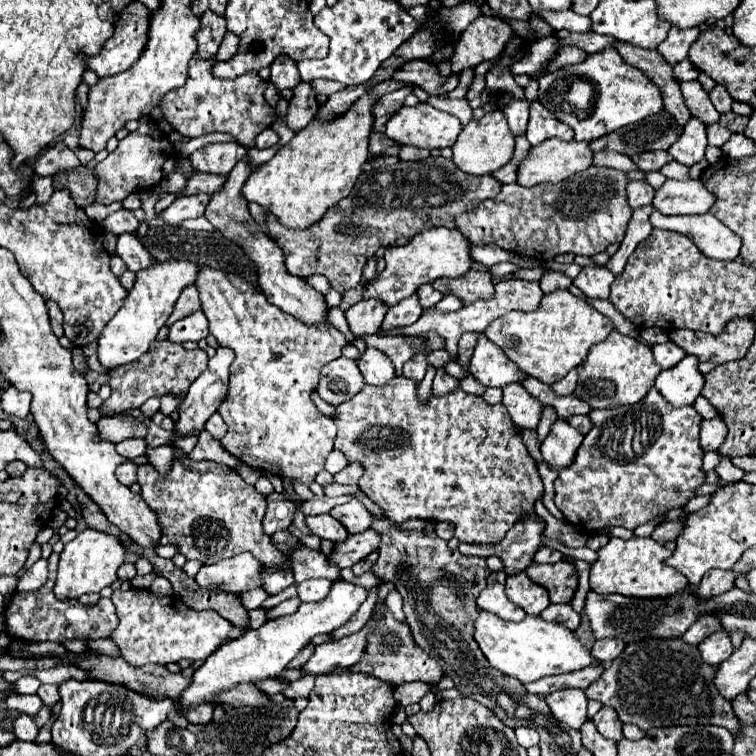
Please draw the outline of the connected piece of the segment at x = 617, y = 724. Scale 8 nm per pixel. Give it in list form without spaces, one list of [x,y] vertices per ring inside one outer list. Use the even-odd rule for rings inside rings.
[[[601,707],[601,711],[593,717],[593,723],[603,737],[607,737],[611,741],[621,741],[623,739],[623,731],[621,731],[623,723],[619,721],[617,713],[611,707]]]

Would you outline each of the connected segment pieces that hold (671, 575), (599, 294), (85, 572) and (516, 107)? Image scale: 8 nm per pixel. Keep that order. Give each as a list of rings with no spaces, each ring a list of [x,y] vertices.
[[[611,537],[611,541],[597,553],[599,559],[597,563],[591,565],[591,591],[599,595],[619,593],[635,599],[665,599],[683,593],[687,587],[683,575],[665,565],[665,560],[672,555],[672,552],[667,551],[657,541],[653,541],[651,537],[633,537],[627,541]]]
[[[583,267],[579,277],[573,281],[585,297],[589,299],[609,299],[609,287],[613,283],[613,275],[605,267]]]
[[[85,529],[81,531],[59,555],[59,571],[55,583],[55,595],[59,601],[63,599],[79,599],[85,593],[99,593],[103,587],[109,587],[117,579],[117,569],[123,563],[125,547],[115,535],[105,535],[101,531]]]
[[[511,99],[511,103],[503,109],[513,135],[521,135],[527,131],[529,119],[529,103],[525,99]]]

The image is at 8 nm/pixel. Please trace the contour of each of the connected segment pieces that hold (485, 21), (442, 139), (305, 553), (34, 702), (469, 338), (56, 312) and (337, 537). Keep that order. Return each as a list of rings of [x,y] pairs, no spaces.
[[[477,17],[463,33],[461,43],[457,43],[457,55],[453,55],[451,69],[453,73],[461,73],[465,69],[473,69],[483,61],[497,59],[505,45],[511,41],[511,27],[493,17]]]
[[[419,103],[417,107],[401,107],[393,119],[387,121],[385,135],[397,145],[413,145],[431,151],[453,147],[461,129],[455,115],[439,111],[429,103]]]
[[[297,547],[291,553],[291,569],[295,575],[295,583],[307,581],[307,579],[341,579],[339,567],[333,567],[327,557],[321,551],[309,549],[309,547]]]
[[[11,695],[5,699],[5,703],[7,703],[7,707],[27,713],[31,717],[35,717],[39,713],[39,709],[43,707],[43,701],[39,699],[39,695]]]
[[[463,333],[459,339],[459,365],[465,369],[469,367],[469,355],[473,353],[477,339],[479,339],[479,333]]]
[[[47,301],[47,309],[49,309],[49,317],[51,317],[51,327],[53,327],[55,335],[61,337],[63,335],[63,313],[57,307],[57,303],[53,303],[53,301]]]
[[[315,515],[315,517],[305,517],[305,525],[309,527],[309,531],[321,539],[329,539],[331,543],[347,539],[347,531],[345,527],[341,527],[341,523],[337,523],[337,519],[333,519],[331,515]]]

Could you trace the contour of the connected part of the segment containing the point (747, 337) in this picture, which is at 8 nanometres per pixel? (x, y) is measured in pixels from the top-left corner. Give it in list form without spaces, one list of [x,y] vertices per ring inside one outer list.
[[[747,317],[731,319],[719,335],[691,329],[675,329],[669,333],[669,339],[687,355],[695,355],[699,361],[711,361],[715,365],[741,359],[751,347],[753,337],[755,323]]]

